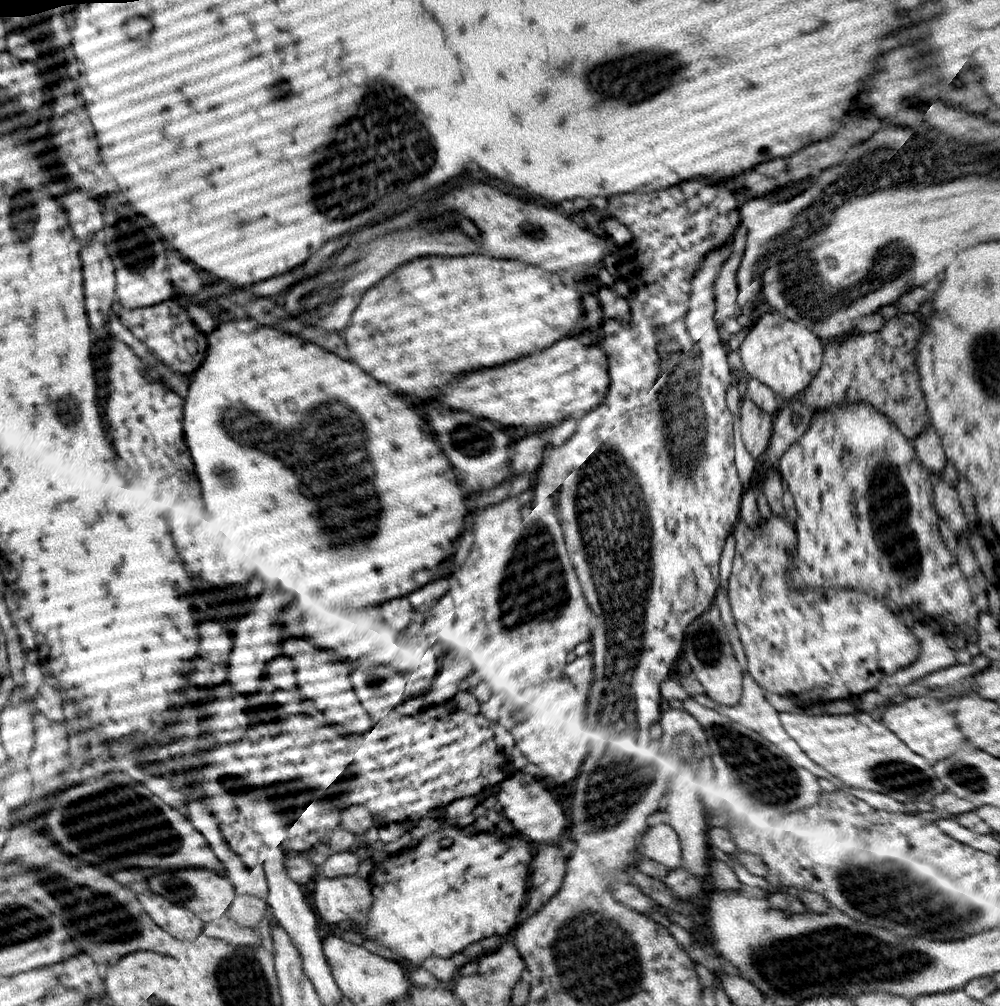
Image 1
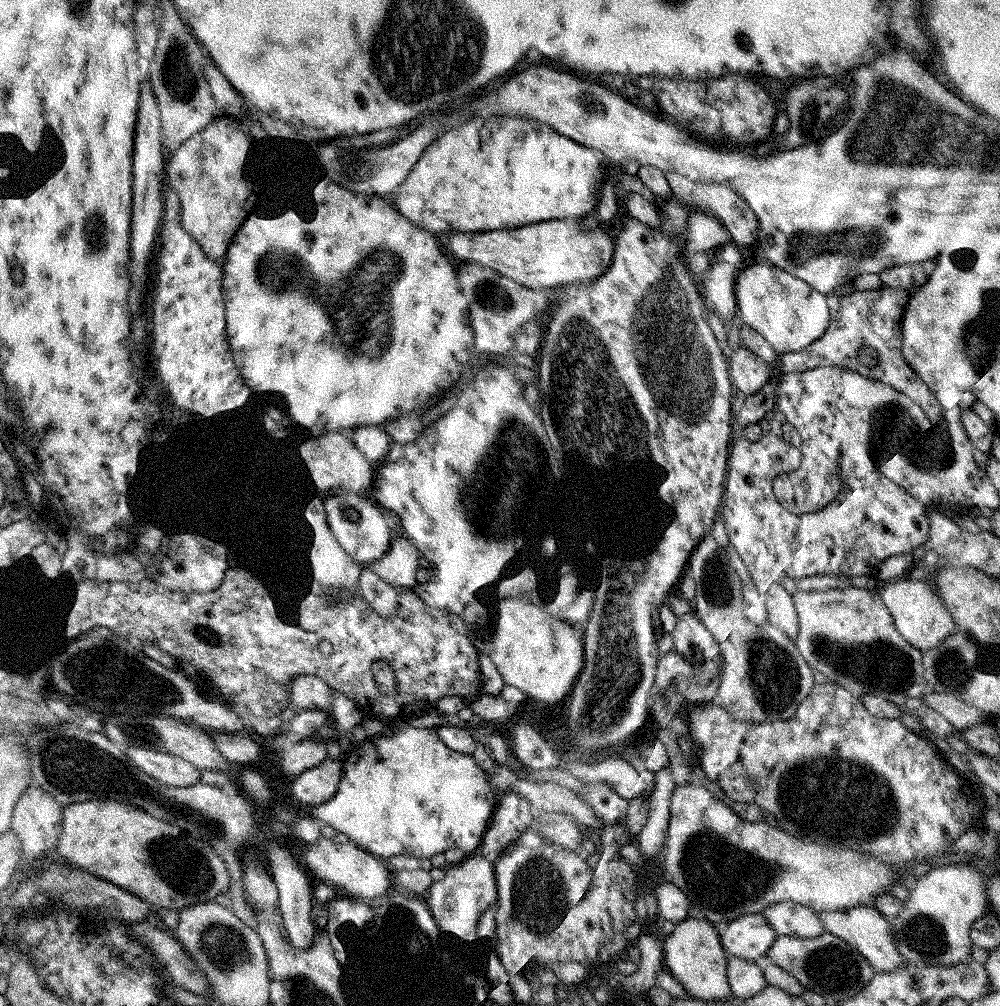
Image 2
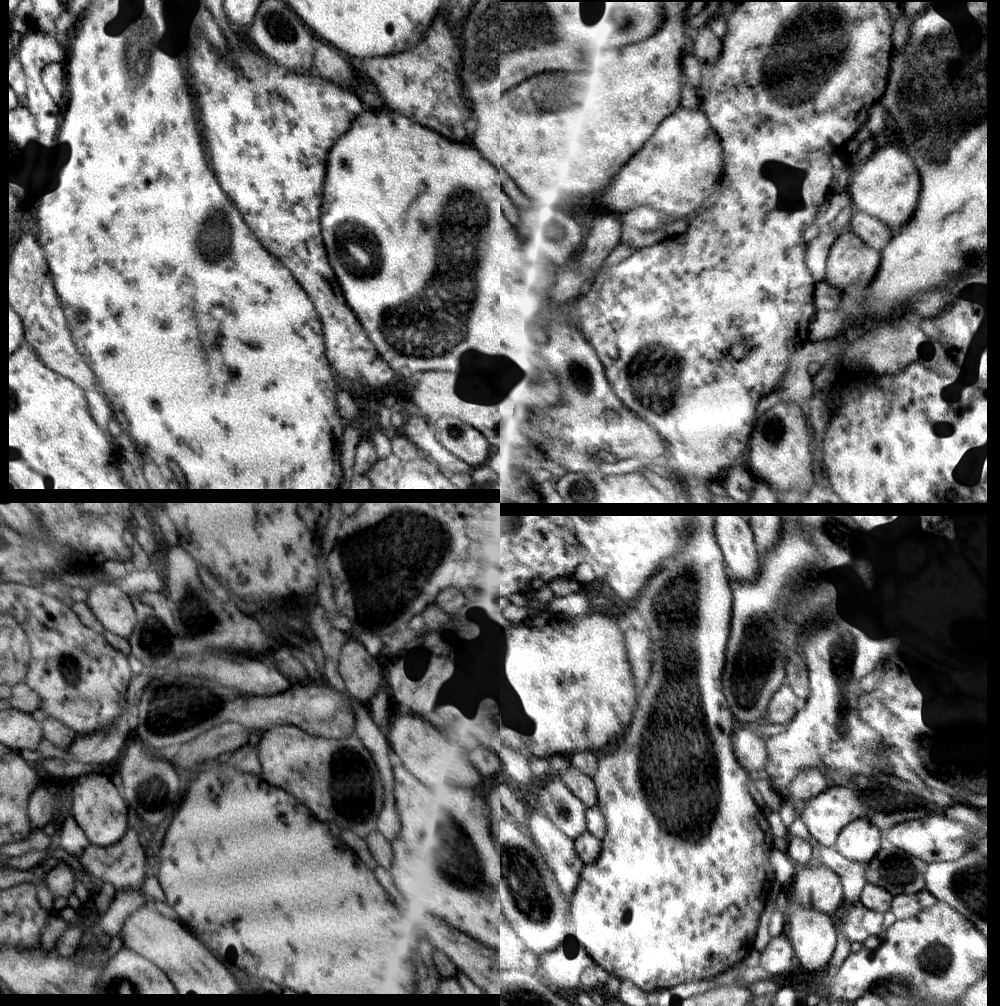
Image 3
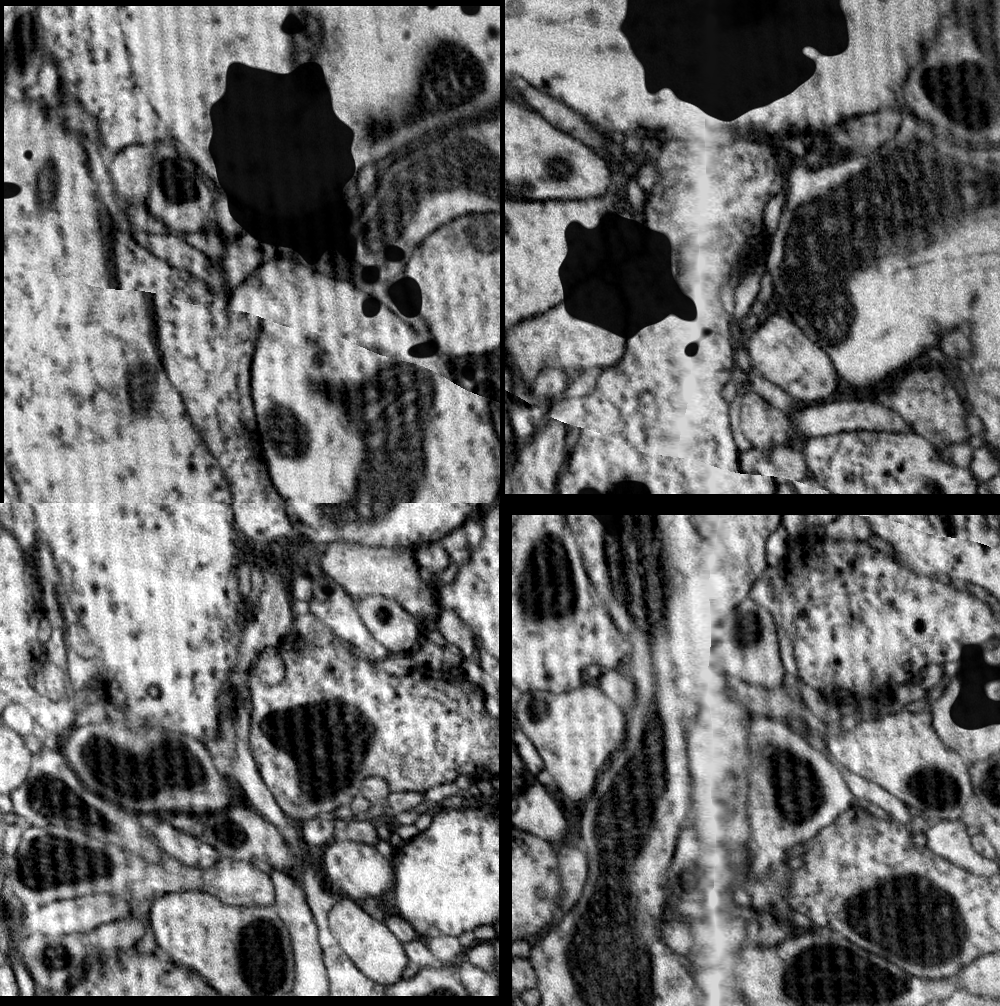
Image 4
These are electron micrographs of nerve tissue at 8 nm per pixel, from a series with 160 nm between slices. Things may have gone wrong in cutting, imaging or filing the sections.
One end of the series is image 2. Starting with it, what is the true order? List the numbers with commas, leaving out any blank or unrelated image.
2, 1, 4, 3

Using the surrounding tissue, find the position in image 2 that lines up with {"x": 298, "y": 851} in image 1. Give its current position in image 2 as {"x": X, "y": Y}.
{"x": 266, "y": 731}

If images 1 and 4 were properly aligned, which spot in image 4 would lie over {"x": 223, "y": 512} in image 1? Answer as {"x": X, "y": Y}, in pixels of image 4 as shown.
{"x": 280, "y": 465}

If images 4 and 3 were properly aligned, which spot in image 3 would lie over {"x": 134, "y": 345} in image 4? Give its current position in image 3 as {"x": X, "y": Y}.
{"x": 198, "y": 169}

